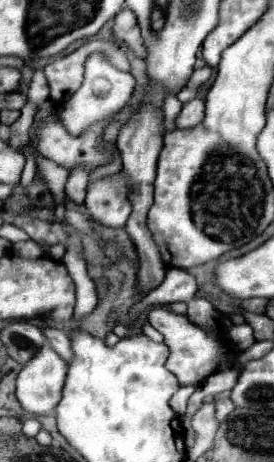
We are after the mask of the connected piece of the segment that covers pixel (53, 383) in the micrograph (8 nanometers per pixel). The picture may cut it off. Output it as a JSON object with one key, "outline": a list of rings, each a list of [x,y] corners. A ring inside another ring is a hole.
{"outline":[[[40,348],[18,374],[16,398],[20,406],[34,416],[54,414],[62,398],[66,372],[68,364],[52,348]]]}

